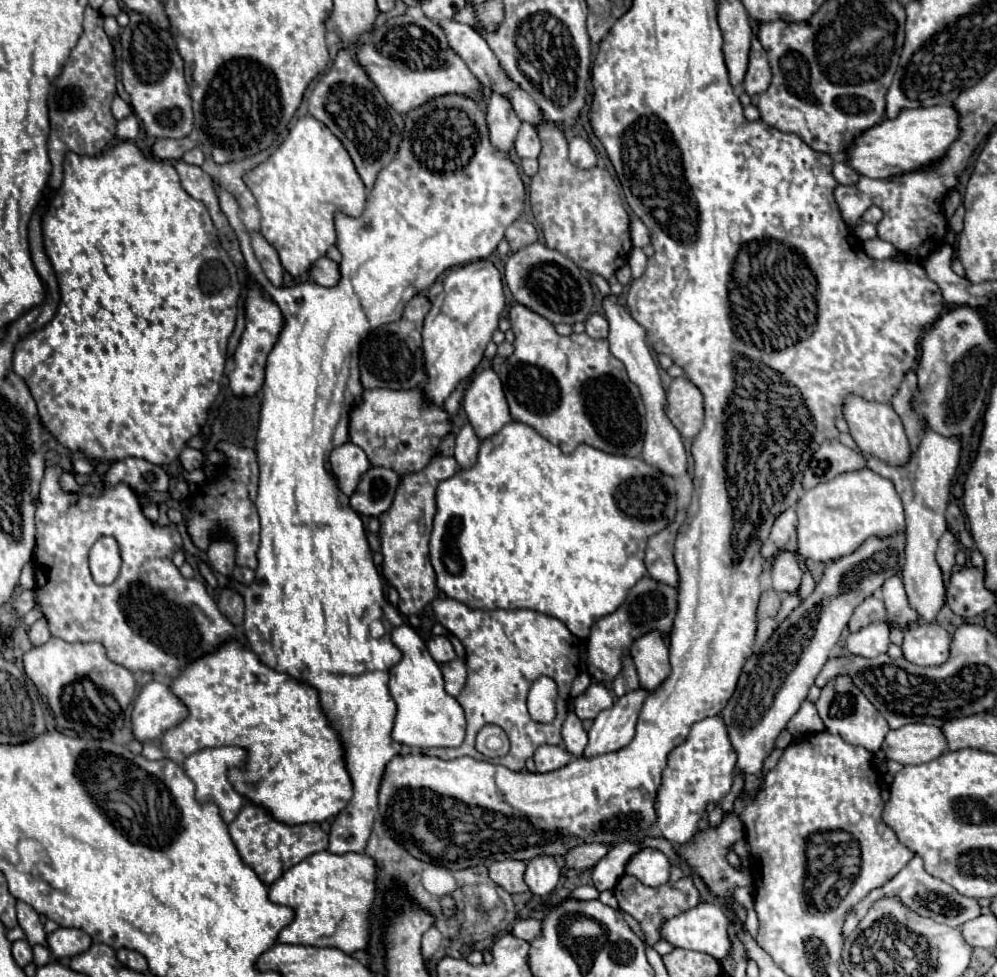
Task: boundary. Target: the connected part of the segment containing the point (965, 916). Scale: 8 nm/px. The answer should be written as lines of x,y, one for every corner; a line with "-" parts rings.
915,855
893,879
889,879
885,885
873,889
865,899
861,899
861,901
853,907
853,911
849,913
849,917
847,917
847,921
845,921
845,923
847,923
847,933
851,933
851,929
855,929
855,925
865,917
867,909
869,909
877,899
883,899
883,897
895,897
895,899
899,899
907,909
919,913
921,917
931,917
933,921
945,923
945,925
949,925
949,927
961,927
963,921
969,921
969,919
975,919
977,915
981,915
981,911
979,911
981,907
977,905
975,899
963,897
963,895
959,895
951,885
947,885
945,881
941,881
941,879
937,879
937,877
931,877
931,875
925,871
925,867
923,867
923,859
921,859
919,855

